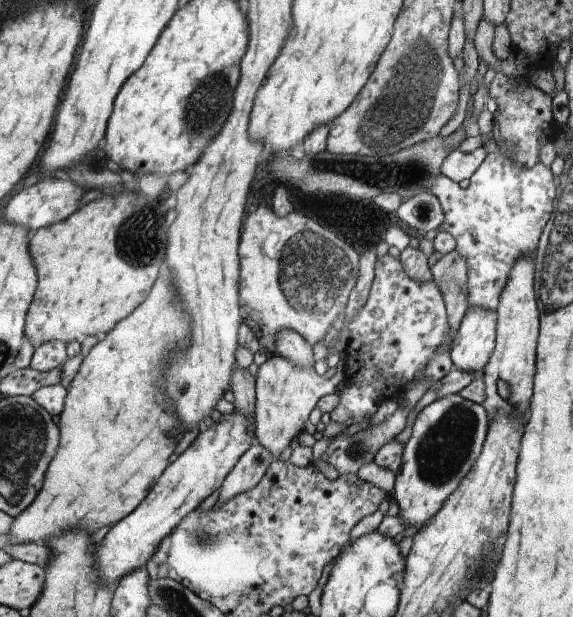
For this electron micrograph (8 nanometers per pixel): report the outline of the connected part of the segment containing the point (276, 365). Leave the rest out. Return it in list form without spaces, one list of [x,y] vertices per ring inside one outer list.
[[[271,354],[267,360],[259,366],[256,374],[256,420],[257,420],[257,442],[261,443],[266,449],[271,450],[275,458],[293,442],[293,438],[297,438],[303,432],[305,422],[309,420],[311,412],[317,408],[319,400],[325,394],[335,393],[337,386],[343,382],[344,378],[340,373],[329,379],[323,378],[317,374],[317,370],[309,365],[300,365],[295,361],[288,359],[286,356],[279,354]]]

